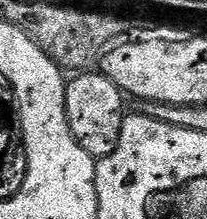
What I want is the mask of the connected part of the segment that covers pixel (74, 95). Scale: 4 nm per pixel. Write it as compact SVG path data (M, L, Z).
M103 71L80 73L73 81L71 78L64 94L70 131L74 139L78 139L82 151L97 159L110 155L110 151L118 147L118 135L122 135L122 123L126 116L125 94L121 93L120 88Z

